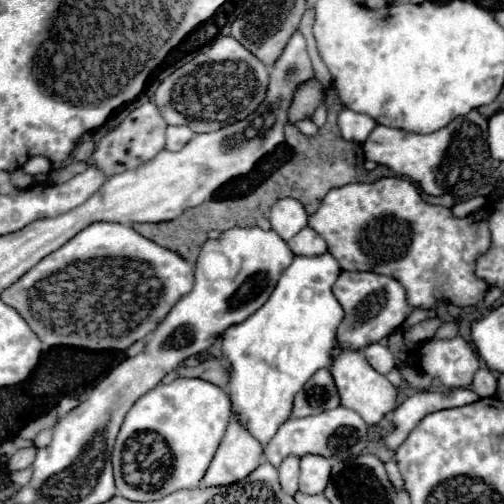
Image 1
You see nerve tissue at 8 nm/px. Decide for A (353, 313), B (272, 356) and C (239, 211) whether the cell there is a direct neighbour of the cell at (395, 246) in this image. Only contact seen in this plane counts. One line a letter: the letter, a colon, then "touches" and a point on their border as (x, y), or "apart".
A: touches (385, 275)
B: touches (335, 259)
C: touches (345, 185)

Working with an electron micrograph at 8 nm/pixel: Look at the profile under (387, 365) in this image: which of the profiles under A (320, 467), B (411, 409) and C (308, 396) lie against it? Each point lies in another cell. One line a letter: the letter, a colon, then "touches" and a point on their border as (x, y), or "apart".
A: apart
B: apart
C: apart

